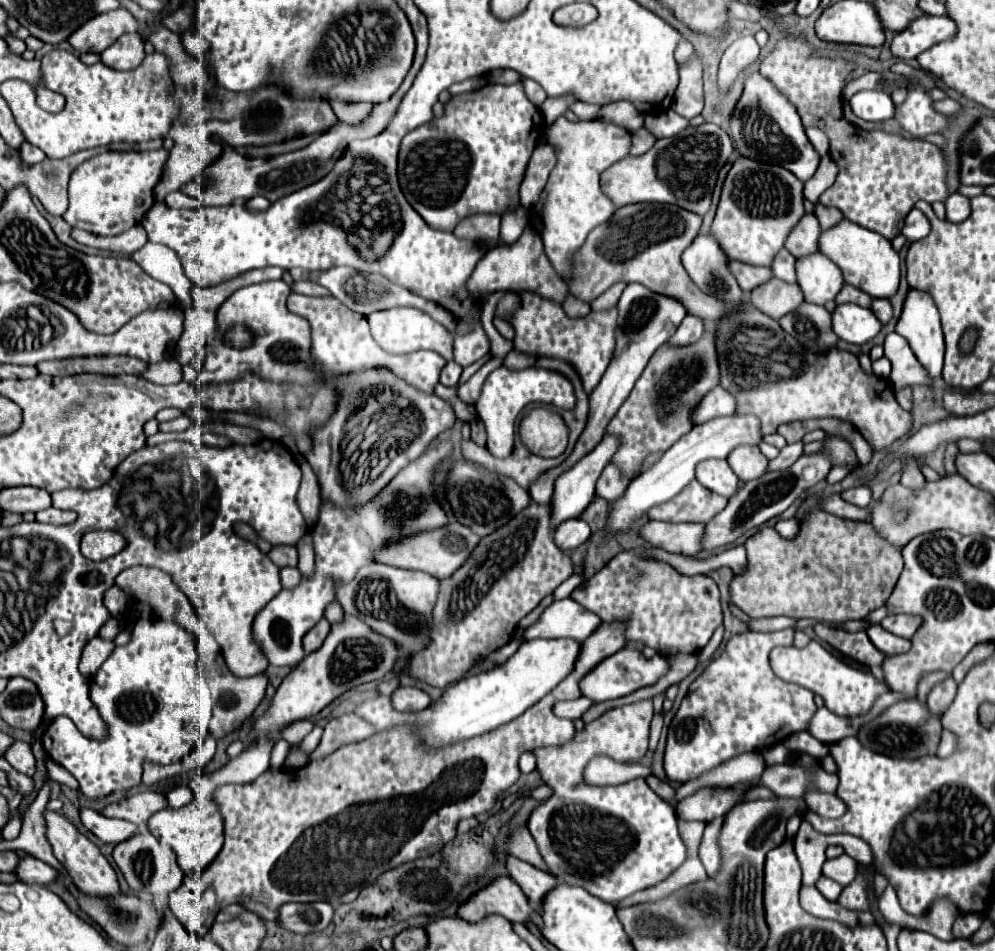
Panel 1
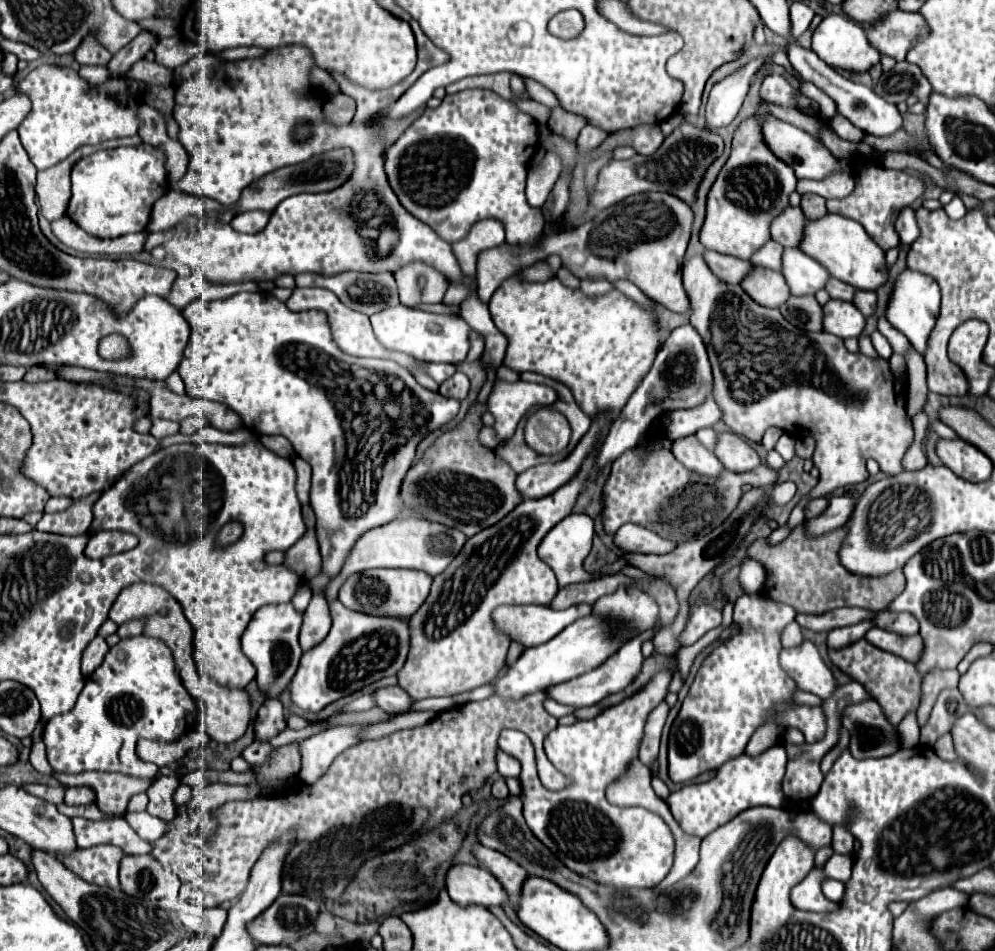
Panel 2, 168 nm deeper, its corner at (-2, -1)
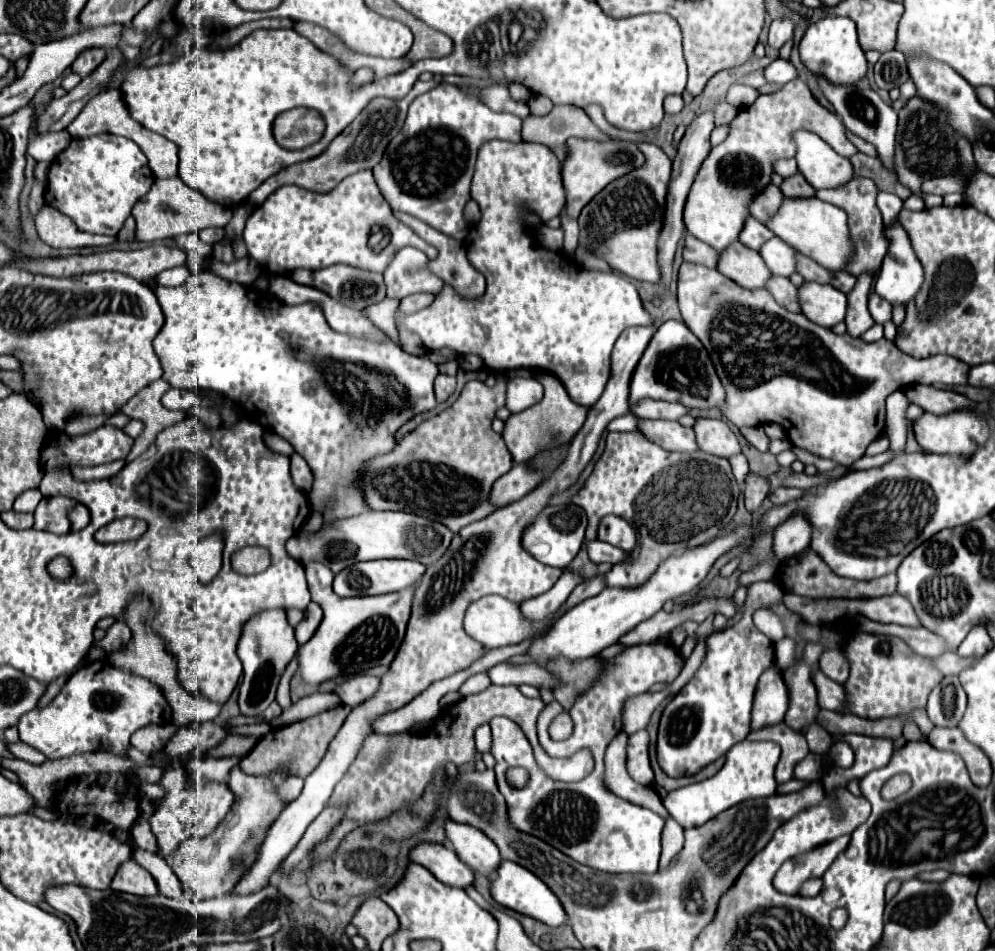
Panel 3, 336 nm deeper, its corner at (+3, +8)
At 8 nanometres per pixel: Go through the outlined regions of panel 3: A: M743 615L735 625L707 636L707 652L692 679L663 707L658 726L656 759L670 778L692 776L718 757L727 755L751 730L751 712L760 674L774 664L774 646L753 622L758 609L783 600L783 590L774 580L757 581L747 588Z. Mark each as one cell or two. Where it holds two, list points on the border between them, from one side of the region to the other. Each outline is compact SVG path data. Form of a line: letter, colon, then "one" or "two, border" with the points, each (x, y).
A: one

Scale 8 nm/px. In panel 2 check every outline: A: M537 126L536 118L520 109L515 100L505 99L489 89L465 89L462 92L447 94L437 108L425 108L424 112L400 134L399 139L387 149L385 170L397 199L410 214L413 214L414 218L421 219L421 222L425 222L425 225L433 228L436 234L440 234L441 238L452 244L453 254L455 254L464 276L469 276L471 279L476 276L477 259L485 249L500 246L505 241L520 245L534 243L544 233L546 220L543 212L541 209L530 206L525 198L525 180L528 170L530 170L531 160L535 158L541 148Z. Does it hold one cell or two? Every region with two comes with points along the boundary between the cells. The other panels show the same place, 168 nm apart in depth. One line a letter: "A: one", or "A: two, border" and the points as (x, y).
A: two, border (506, 240), (502, 224), (497, 219), (486, 218), (478, 220), (462, 237), (452, 244)

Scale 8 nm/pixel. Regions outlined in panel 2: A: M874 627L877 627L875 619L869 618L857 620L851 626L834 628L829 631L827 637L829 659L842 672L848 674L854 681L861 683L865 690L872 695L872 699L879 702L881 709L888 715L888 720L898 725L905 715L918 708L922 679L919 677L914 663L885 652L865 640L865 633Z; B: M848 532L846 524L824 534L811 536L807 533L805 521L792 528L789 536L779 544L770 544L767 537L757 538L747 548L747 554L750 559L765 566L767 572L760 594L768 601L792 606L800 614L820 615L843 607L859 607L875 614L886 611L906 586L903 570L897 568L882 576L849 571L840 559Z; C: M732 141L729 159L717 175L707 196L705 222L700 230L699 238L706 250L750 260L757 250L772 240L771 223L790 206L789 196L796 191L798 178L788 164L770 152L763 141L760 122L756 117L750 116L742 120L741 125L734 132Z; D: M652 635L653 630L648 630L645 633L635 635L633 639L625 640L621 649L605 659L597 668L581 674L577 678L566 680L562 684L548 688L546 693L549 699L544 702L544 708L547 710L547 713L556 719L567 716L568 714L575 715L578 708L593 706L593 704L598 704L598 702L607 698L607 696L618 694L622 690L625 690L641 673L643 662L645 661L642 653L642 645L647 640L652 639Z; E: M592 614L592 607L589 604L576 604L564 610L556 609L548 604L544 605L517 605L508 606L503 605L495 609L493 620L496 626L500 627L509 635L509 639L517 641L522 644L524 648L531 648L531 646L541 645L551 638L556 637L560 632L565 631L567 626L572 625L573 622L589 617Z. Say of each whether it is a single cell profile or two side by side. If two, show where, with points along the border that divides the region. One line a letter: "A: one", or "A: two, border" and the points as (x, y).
A: two, border (863, 637), (861, 636), (851, 643), (841, 646), (828, 647)
B: one
C: one
D: two, border (549, 698), (561, 703), (574, 705), (577, 708)
E: one

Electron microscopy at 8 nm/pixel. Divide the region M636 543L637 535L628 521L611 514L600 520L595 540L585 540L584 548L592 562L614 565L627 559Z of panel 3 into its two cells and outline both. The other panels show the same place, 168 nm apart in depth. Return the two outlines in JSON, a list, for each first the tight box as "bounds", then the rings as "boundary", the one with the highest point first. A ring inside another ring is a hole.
[{"bounds":[596,514,637,552],"boundary":[[[612,514],[600,520],[596,528],[596,538],[626,552],[631,551],[637,543],[637,535],[628,521]]]},{"bounds":[584,538,629,565],"boundary":[[[598,538],[591,541],[585,540],[584,548],[587,550],[589,559],[596,564],[607,562],[614,565],[615,563],[624,561],[624,559],[627,559],[629,556],[629,552],[599,541]]]}]

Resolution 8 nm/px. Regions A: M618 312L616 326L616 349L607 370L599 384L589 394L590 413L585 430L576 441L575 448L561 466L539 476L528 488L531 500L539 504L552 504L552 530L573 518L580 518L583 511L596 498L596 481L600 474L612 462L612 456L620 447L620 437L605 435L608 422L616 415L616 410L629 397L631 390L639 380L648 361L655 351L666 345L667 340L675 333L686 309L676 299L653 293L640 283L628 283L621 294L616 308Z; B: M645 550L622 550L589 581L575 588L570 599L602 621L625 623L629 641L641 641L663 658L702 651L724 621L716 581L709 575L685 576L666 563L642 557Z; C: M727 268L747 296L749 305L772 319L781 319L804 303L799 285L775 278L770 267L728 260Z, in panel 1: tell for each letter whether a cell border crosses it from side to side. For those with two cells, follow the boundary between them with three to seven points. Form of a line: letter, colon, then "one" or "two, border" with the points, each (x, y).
A: two, border (604, 434), (587, 454), (570, 468), (566, 469), (554, 481), (550, 502)
B: one
C: two, border (773, 277), (754, 288), (747, 296)

